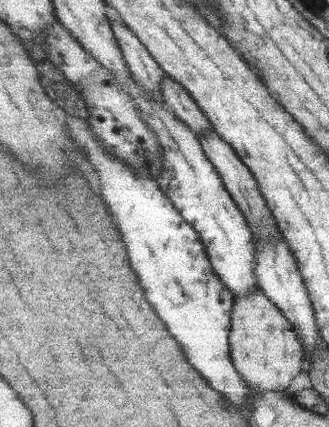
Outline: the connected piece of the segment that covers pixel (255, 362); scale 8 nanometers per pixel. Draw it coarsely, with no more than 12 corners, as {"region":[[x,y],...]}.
{"region":[[259,287],[236,299],[230,349],[255,393],[306,368],[294,326]]}

